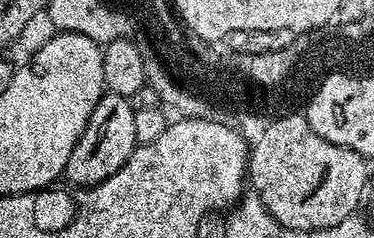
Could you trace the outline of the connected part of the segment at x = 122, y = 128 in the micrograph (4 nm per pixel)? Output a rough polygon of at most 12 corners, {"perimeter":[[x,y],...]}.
{"perimeter":[[105,91],[63,179],[93,188],[136,149],[129,97]]}

